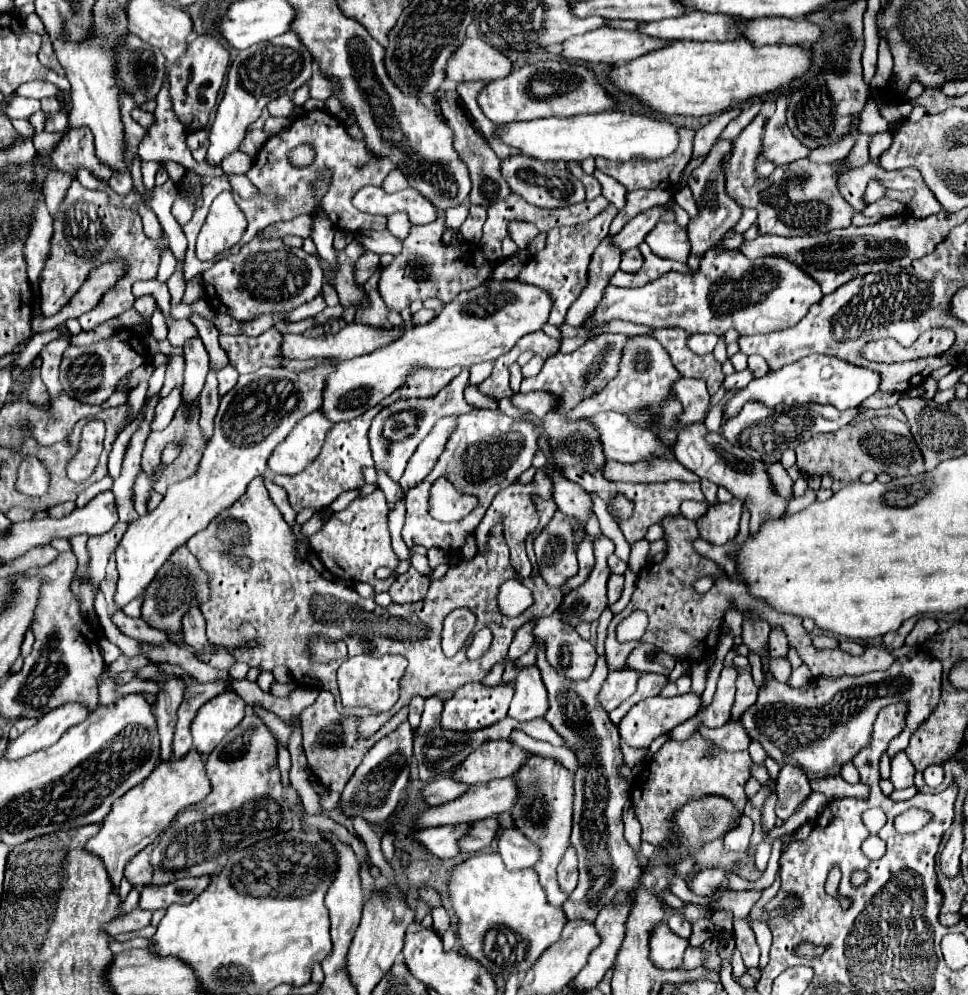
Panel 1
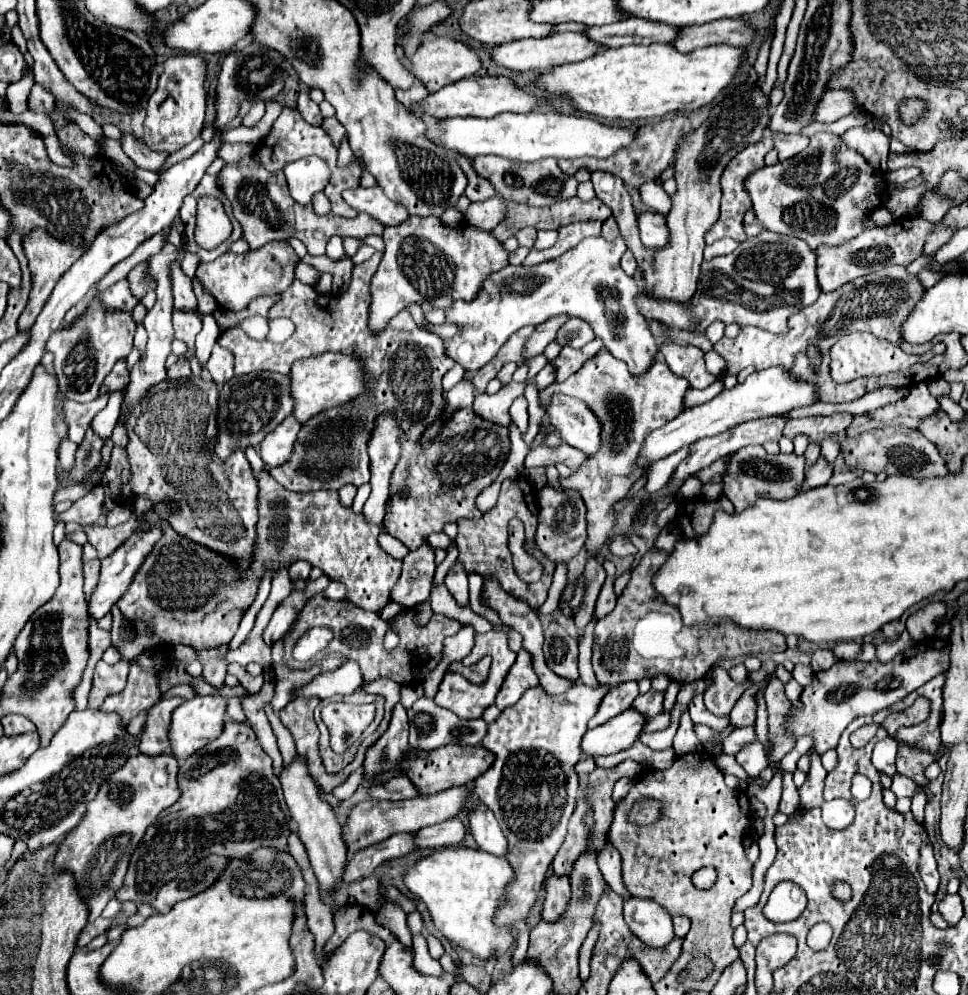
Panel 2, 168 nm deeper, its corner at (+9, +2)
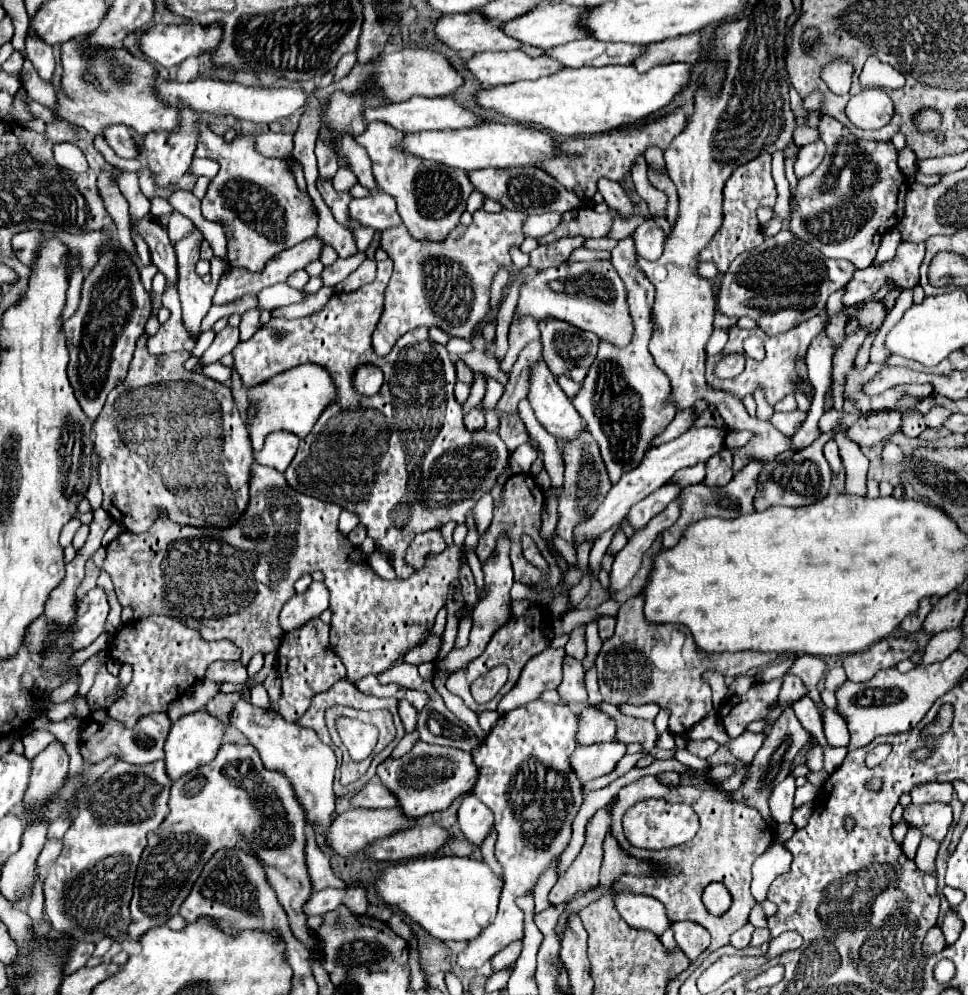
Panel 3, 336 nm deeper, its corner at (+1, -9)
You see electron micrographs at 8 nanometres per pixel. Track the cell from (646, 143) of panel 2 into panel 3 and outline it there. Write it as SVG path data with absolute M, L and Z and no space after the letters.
M675 110L673 114L665 116L663 120L651 122L651 124L635 124L629 128L613 130L601 136L589 136L589 138L569 138L563 142L561 156L547 160L545 164L537 164L537 168L545 168L555 180L561 180L565 188L577 192L583 200L591 200L591 196L597 190L599 178L609 178L621 182L627 174L631 174L631 168L635 166L635 160L647 152L647 148L657 146L661 150L667 150L671 140L679 136L687 126L687 118L681 110Z

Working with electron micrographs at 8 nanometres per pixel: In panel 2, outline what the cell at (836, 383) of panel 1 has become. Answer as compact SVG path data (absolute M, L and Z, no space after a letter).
M769 367L765 371L755 371L753 375L749 375L745 379L745 383L735 385L733 389L723 389L715 399L685 409L681 415L677 415L673 421L669 421L667 425L655 429L653 433L649 433L643 441L641 453L635 461L637 467L641 469L649 469L655 461L669 457L671 453L679 451L681 447L693 445L695 441L703 439L703 437L715 437L719 433L729 431L733 425L751 421L751 419L761 419L761 417L771 417L771 415L781 415L785 411L791 411L795 407L803 407L803 405L811 405L815 403L817 391L813 385L809 383L801 383L795 381L793 377L789 377L789 373L781 367Z

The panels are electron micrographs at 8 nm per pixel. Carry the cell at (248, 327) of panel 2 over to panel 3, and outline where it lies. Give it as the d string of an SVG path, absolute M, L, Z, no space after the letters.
M227 326L225 330L221 330L221 332L215 336L213 344L211 344L209 350L201 356L201 362L199 362L191 372L193 372L193 374L199 374L203 366L221 360L225 354L229 354L229 352L235 348L237 342L239 342L239 328L231 328L231 326Z

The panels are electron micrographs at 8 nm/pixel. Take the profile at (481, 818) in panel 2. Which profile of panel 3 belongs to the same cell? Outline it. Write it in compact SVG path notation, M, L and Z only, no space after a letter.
M467 794L467 798L463 798L457 816L459 816L459 826L463 834L475 846L481 846L495 826L493 812L489 812L489 808L481 804L481 800L473 798L473 794Z

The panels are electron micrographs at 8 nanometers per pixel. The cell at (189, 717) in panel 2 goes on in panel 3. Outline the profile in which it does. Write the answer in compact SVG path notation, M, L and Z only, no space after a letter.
M207 710L187 714L187 716L179 718L177 722L173 722L167 742L165 742L165 764L167 764L169 778L177 780L185 772L191 772L193 768L209 764L215 758L217 750L221 748L223 732L225 732L225 724Z

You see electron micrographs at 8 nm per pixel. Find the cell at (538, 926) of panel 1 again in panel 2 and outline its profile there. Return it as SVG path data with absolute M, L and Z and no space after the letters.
M469 847L433 851L431 855L417 859L403 873L405 887L427 905L435 927L449 941L473 951L481 959L505 951L513 943L507 927L495 927L491 923L511 879L513 869L503 857L493 857L491 853Z

